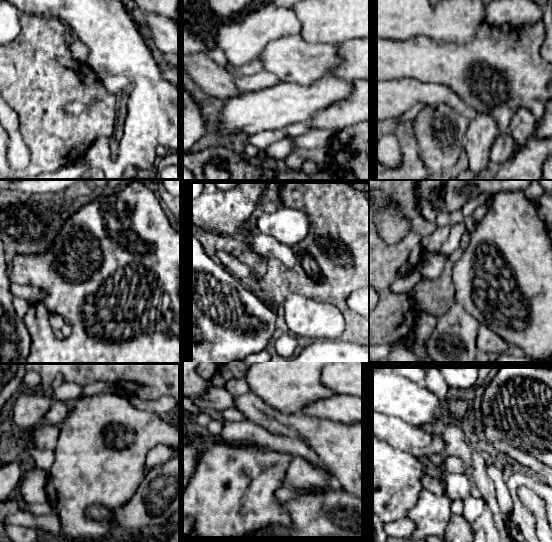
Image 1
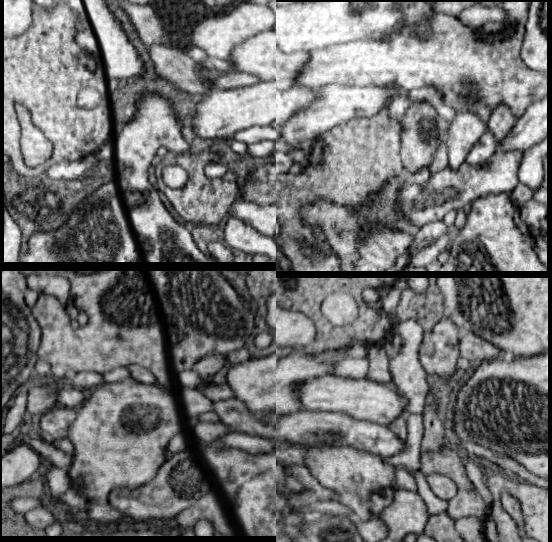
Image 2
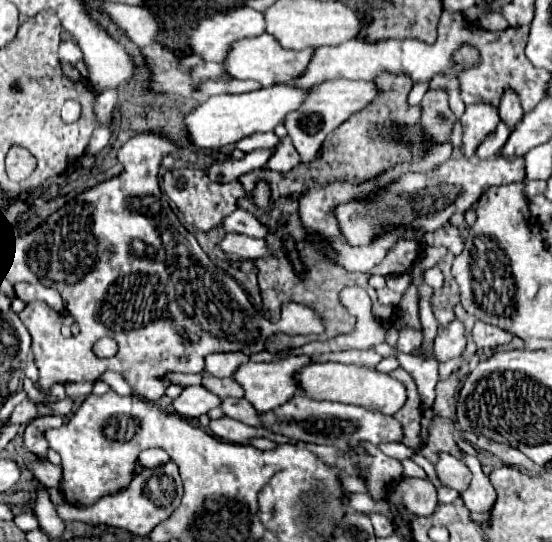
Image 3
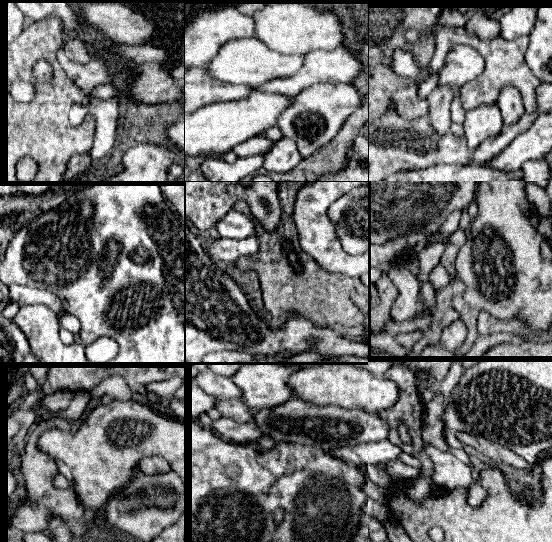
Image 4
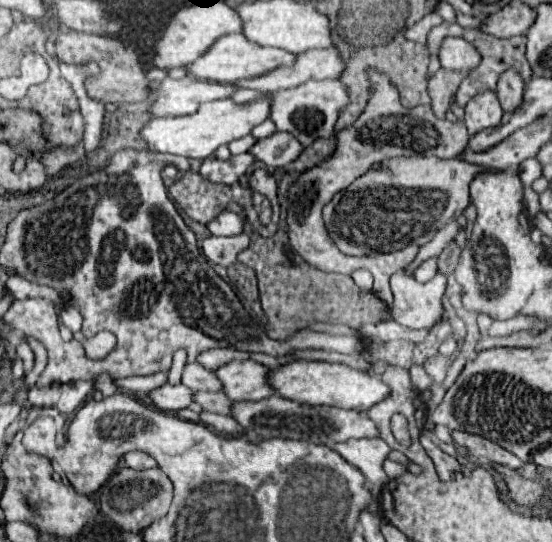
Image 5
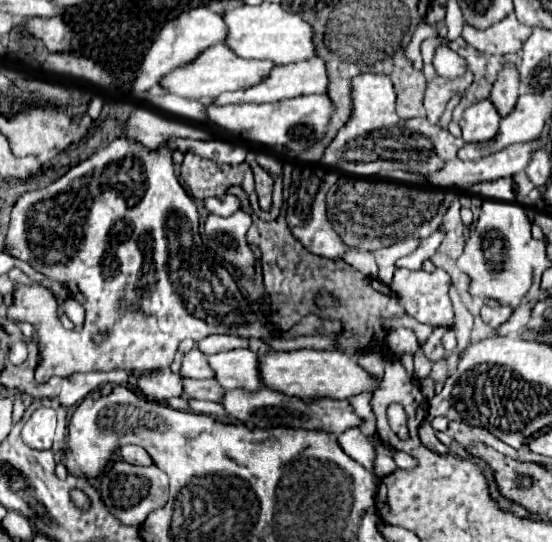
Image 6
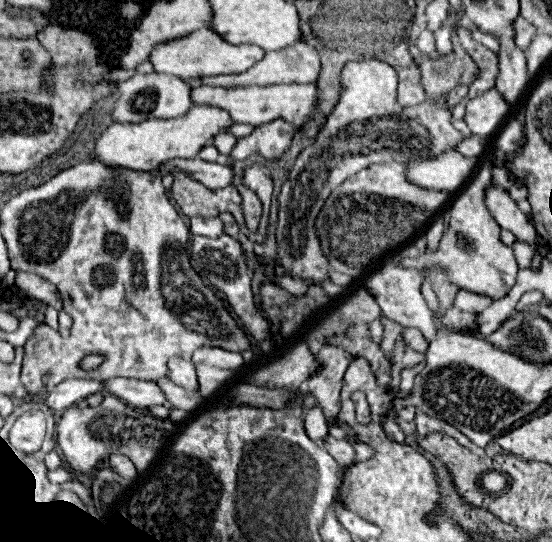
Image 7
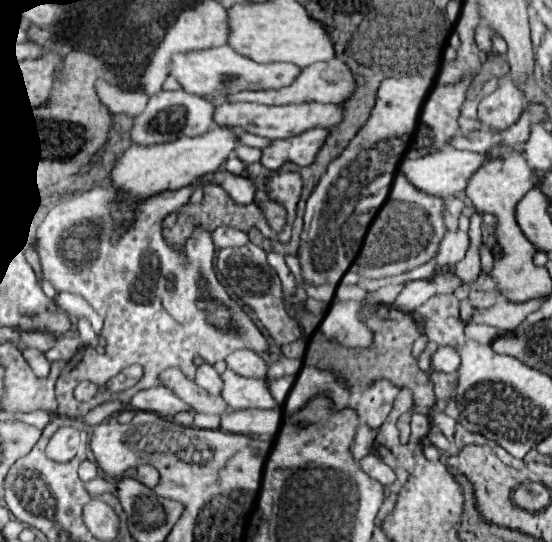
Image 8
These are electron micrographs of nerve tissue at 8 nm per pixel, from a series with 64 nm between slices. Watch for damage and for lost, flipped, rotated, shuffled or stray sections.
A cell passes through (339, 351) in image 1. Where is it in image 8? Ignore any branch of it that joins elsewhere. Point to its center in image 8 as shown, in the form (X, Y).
(239, 393)

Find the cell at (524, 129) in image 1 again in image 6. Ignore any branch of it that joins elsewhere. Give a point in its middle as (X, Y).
(504, 93)

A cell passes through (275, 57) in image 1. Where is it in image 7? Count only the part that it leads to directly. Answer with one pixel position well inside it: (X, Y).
(203, 53)

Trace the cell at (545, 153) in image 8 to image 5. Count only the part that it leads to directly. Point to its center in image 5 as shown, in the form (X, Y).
(550, 156)

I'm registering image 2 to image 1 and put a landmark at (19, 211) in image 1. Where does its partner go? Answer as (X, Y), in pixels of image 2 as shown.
(40, 198)

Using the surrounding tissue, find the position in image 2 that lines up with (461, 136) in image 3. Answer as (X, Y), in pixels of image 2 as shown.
(450, 140)

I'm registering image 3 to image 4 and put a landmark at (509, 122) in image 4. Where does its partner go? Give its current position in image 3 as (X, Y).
(508, 115)

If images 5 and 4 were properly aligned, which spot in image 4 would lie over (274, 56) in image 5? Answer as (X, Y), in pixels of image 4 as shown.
(274, 60)

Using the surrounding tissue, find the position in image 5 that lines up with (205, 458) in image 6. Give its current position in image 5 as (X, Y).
(203, 464)

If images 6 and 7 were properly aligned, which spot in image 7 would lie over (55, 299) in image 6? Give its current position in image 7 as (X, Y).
(44, 303)

